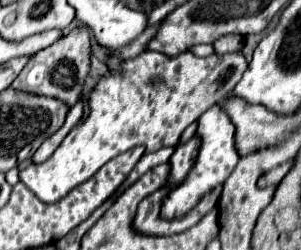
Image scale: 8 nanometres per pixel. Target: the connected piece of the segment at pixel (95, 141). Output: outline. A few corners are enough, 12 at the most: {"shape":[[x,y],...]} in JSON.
{"shape":[[143,51],[19,179],[63,199],[115,155],[173,147],[227,99],[241,53]]}

